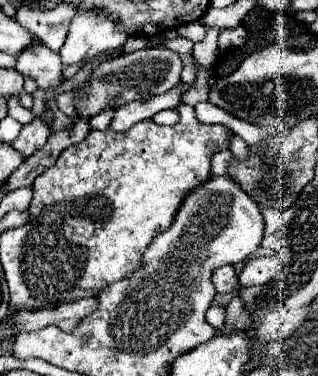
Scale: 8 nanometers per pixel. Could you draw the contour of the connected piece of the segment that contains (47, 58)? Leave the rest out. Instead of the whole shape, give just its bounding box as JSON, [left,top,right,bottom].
[17,43,65,91]

